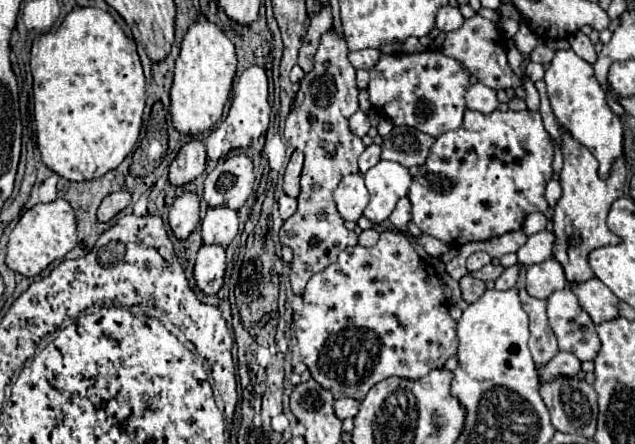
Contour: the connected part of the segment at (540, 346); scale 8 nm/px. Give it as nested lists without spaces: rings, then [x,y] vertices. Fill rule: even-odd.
[[[521,289],[521,303],[523,309],[529,315],[529,329],[531,329],[531,337],[529,337],[529,351],[533,355],[533,361],[537,365],[547,363],[553,355],[557,355],[557,339],[547,323],[547,315],[545,315],[545,301],[541,299],[533,299],[527,295],[525,289]]]

